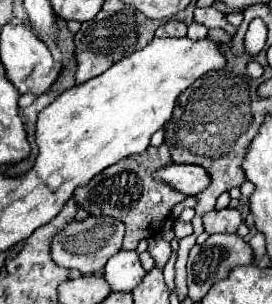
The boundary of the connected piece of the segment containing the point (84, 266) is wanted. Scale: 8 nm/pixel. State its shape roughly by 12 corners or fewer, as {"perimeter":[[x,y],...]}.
{"perimeter":[[110,216],[72,220],[50,254],[80,274],[104,270],[124,224]]}

